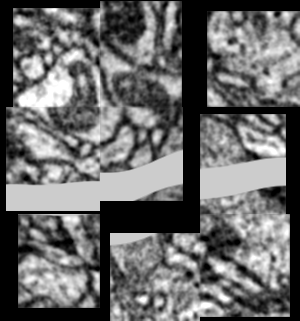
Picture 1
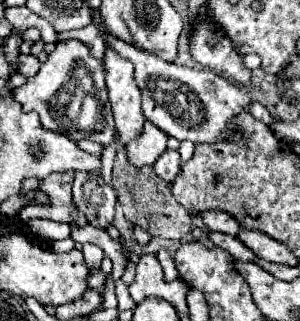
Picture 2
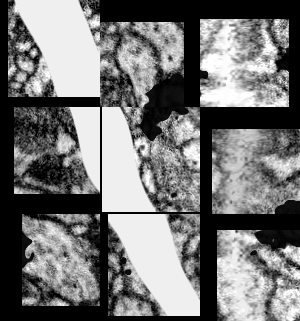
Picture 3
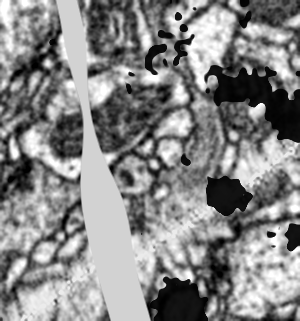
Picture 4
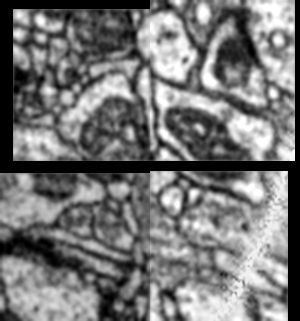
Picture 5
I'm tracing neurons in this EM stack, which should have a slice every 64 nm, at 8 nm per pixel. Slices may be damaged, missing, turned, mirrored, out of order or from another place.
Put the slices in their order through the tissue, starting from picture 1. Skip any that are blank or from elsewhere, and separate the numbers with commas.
1, 2, 5, 3, 4

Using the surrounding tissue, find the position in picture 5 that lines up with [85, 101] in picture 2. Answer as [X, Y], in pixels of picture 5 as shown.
[119, 132]

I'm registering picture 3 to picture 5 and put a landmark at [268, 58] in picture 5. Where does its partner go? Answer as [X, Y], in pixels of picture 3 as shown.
[275, 30]

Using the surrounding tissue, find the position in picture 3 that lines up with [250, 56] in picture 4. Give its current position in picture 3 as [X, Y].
[105, 76]

